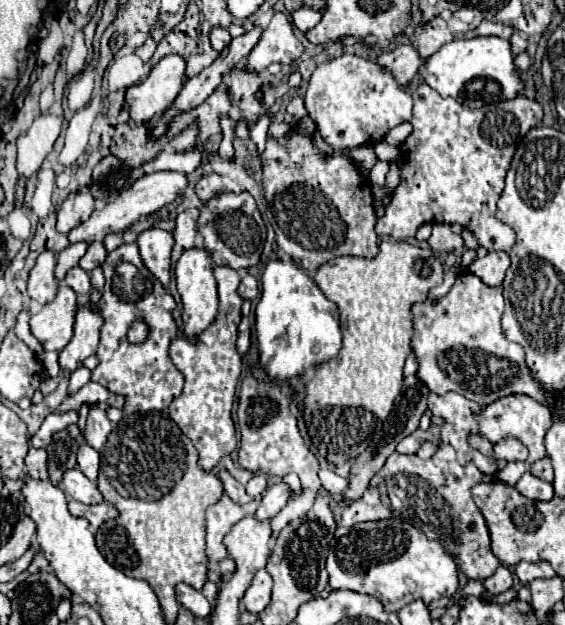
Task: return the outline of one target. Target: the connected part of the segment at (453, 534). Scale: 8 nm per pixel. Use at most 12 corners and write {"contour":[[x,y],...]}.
{"contour":[[439,443],[393,453],[341,525],[399,517],[439,539],[459,571],[501,565],[471,499],[473,463]]}

